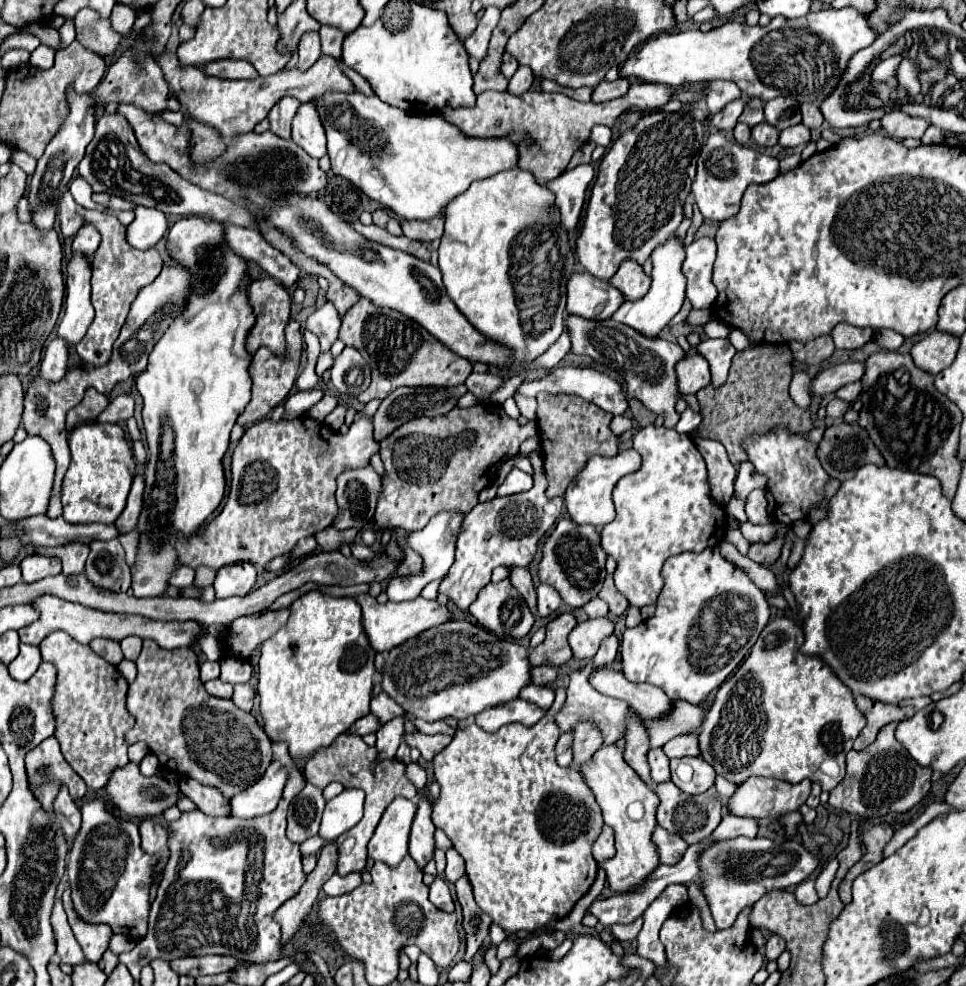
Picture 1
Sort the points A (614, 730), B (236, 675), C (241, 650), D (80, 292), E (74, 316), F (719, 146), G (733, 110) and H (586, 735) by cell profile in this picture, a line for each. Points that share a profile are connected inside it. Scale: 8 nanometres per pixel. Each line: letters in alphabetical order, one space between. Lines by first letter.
A
B
C
D E
F
G
H

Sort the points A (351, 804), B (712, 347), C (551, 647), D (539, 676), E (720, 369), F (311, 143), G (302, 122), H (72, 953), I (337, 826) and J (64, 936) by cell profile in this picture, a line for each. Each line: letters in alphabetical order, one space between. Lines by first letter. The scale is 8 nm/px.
A I
B E
C
D
F G
H J

